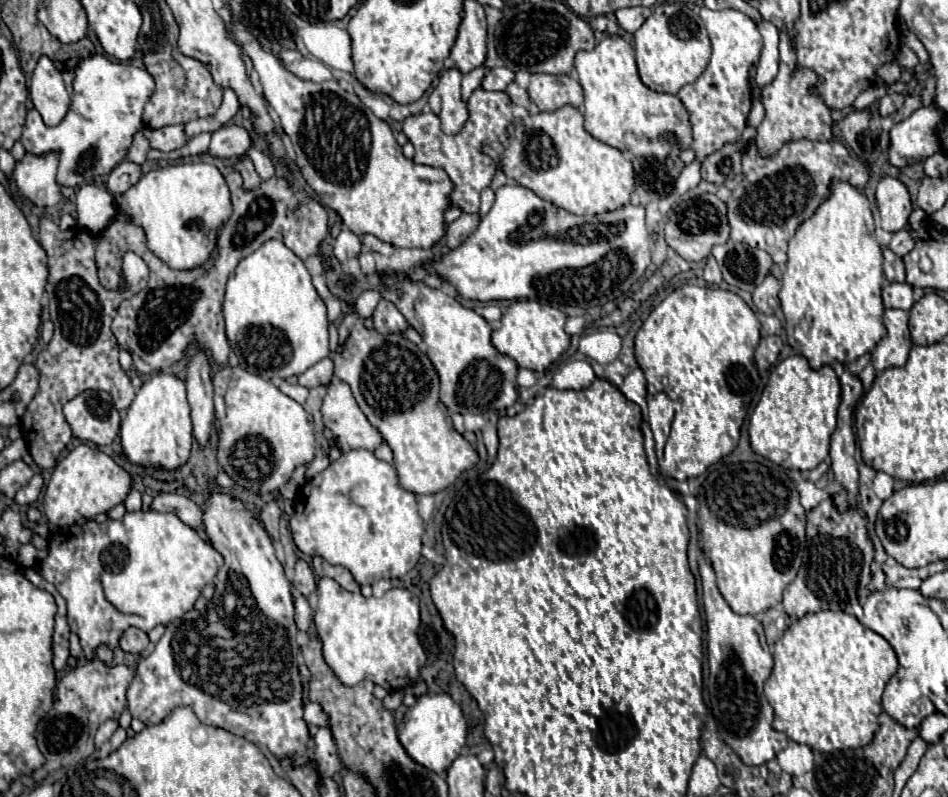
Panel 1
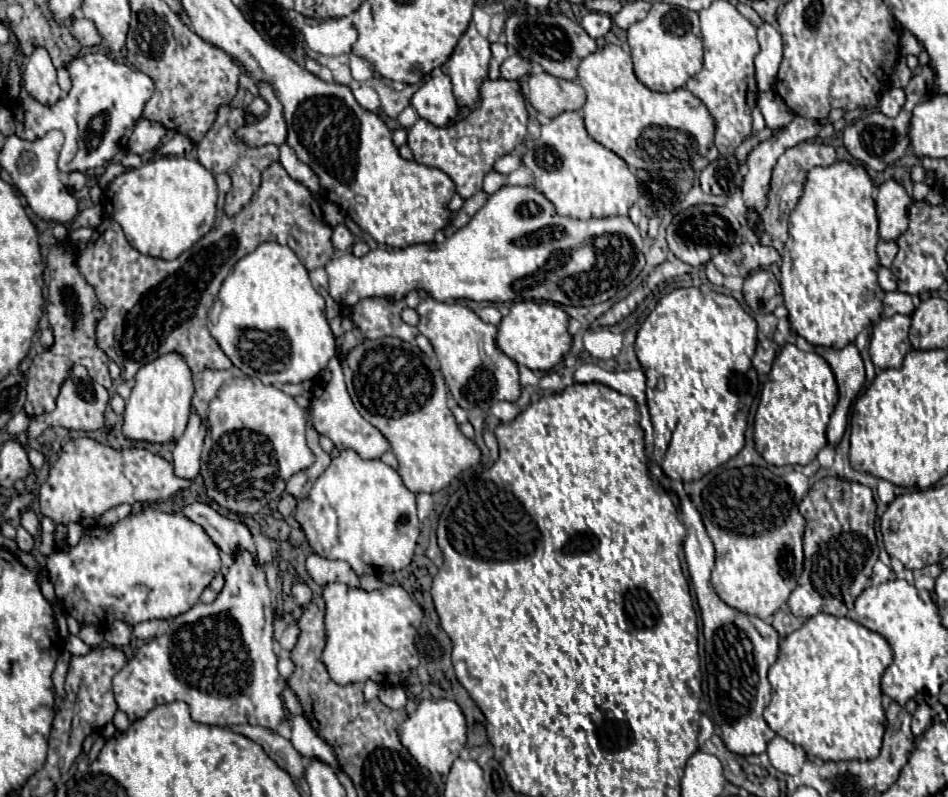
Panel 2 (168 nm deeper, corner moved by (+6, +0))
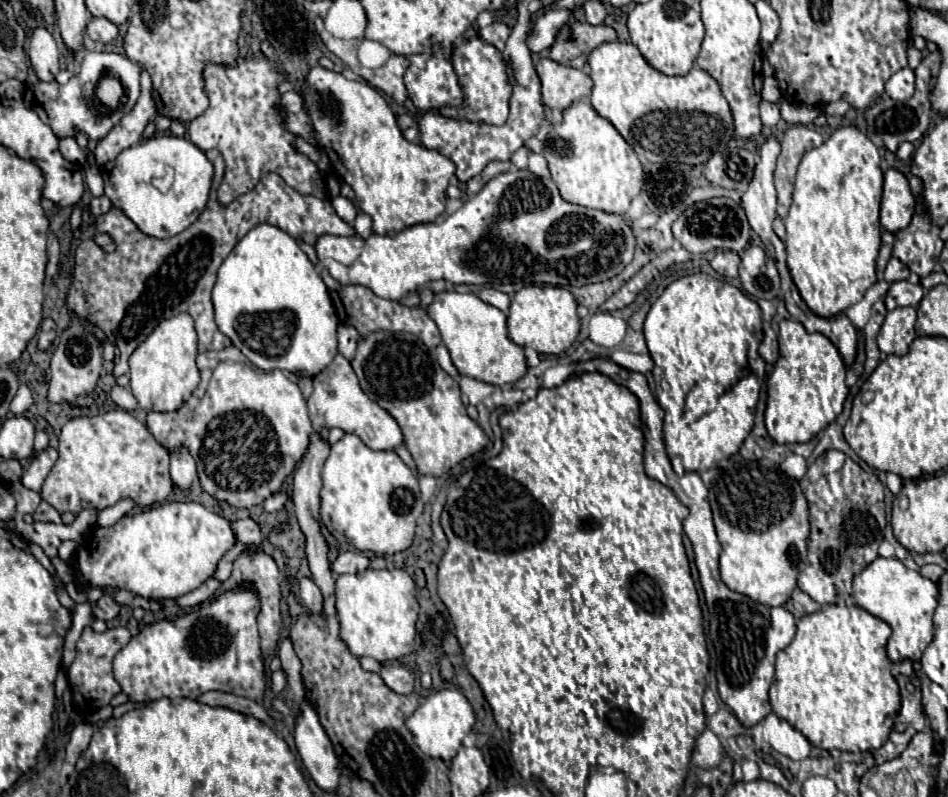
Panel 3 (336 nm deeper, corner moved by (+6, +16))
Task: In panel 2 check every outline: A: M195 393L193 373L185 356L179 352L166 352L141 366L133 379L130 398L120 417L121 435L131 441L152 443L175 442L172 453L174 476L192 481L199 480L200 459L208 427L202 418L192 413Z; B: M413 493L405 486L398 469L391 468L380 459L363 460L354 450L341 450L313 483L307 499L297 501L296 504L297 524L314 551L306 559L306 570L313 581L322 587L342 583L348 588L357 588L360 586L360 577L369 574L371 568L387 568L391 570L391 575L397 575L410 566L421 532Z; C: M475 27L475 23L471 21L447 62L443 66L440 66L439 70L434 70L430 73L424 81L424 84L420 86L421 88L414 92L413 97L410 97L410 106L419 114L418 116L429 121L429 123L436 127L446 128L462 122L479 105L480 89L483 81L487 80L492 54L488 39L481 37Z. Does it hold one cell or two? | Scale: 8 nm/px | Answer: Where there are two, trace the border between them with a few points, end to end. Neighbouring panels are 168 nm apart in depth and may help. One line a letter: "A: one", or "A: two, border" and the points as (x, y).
A: two, border (191, 412), (185, 429), (175, 442)
B: two, border (314, 553), (316, 552), (328, 559), (344, 561), (359, 577)
C: two, border (439, 70), (450, 80), (452, 94), (456, 100), (457, 111), (448, 122), (448, 126)

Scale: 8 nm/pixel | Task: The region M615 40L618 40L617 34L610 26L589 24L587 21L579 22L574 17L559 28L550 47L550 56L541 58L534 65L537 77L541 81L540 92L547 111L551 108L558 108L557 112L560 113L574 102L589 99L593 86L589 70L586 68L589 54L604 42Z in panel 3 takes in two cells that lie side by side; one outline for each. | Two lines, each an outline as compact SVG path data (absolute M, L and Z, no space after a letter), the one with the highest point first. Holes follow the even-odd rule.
M574 17L568 20L568 23L563 24L552 46L550 47L550 59L562 64L563 66L570 66L572 68L584 69L588 63L588 57L591 51L604 42L613 42L617 39L617 34L613 28L604 24L594 25L589 22L579 22Z
M550 57L541 58L534 68L541 81L540 92L547 111L558 108L560 113L574 102L589 99L593 81L587 68L563 66Z

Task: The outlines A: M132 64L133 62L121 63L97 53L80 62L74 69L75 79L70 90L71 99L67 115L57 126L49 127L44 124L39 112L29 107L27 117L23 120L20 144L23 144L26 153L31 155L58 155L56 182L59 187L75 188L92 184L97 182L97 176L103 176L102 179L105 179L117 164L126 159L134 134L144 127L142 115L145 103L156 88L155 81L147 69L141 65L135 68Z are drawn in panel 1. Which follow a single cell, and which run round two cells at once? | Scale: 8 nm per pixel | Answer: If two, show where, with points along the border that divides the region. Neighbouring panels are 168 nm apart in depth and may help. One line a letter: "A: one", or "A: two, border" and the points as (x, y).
A: one

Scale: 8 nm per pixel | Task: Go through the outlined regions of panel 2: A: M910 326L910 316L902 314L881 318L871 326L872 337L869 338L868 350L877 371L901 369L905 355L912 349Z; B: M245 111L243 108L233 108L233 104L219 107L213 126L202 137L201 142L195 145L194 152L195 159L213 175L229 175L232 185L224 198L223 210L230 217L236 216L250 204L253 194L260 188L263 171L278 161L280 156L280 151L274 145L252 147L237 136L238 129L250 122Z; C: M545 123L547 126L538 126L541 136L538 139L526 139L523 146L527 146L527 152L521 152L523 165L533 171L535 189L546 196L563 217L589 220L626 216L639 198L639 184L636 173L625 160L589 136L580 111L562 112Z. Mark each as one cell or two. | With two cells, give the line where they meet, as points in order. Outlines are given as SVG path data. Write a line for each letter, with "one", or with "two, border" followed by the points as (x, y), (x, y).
A: one
B: one
C: one

